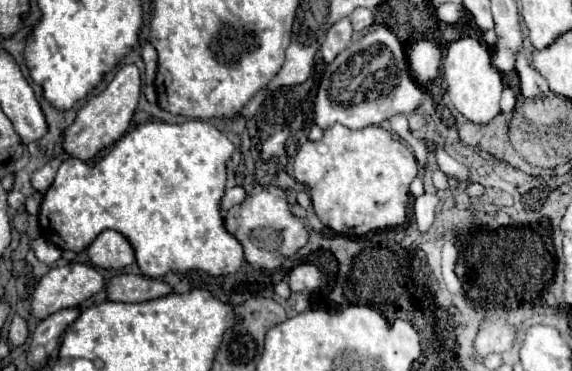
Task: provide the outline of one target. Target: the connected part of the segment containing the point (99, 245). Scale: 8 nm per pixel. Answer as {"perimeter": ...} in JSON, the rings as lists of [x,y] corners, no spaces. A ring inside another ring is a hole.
{"perimeter":[[[106,229],[90,243],[88,257],[96,267],[120,269],[134,263],[134,249],[122,233]]]}

